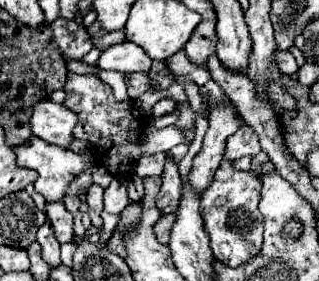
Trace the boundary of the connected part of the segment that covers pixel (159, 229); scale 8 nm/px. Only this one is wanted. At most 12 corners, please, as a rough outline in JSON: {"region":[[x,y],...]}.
{"region":[[161,215],[153,225],[153,233],[157,239],[169,241],[173,221],[171,215]]}

